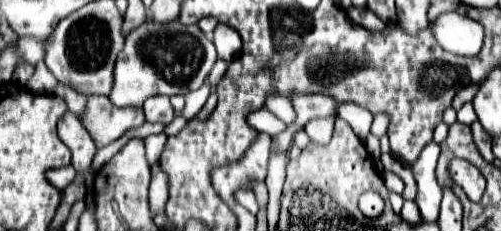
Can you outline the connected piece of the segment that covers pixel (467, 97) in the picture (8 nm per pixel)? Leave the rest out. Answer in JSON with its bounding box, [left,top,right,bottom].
[453,84,477,110]

